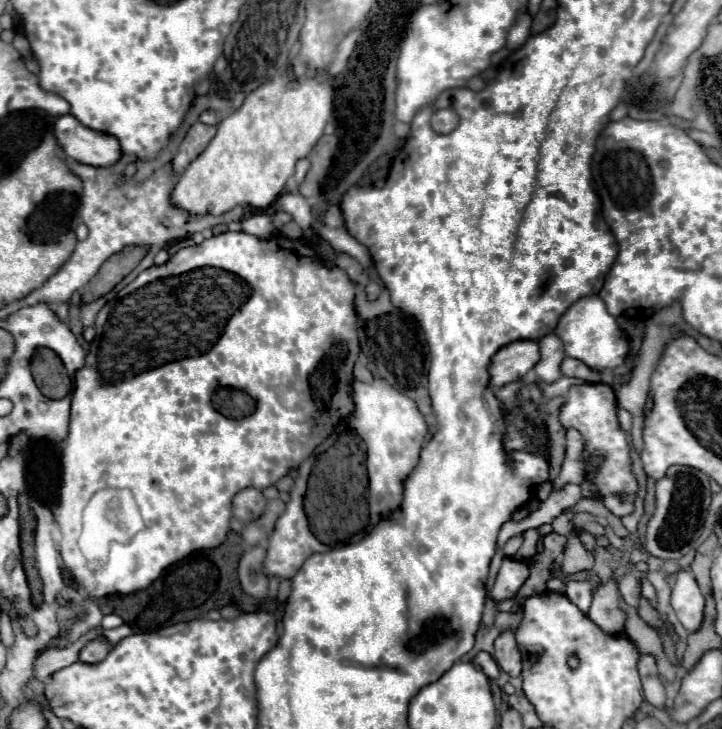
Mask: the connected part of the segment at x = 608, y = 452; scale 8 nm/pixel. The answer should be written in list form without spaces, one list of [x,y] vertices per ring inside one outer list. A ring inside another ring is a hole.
[[[586,383],[586,385],[580,385],[580,387],[572,387],[570,395],[566,399],[566,405],[560,409],[560,421],[562,421],[562,425],[566,429],[574,427],[584,435],[584,439],[586,439],[584,459],[590,453],[604,455],[602,469],[594,477],[594,481],[596,481],[596,485],[600,489],[604,505],[618,517],[624,517],[624,515],[632,513],[632,509],[634,509],[632,499],[634,499],[634,493],[636,493],[638,485],[636,485],[634,475],[630,473],[630,447],[628,447],[626,433],[620,431],[618,421],[616,421],[616,395],[614,395],[614,389],[610,385],[606,385],[606,383],[596,383],[596,385]],[[620,493],[626,495],[626,501],[620,501],[620,497],[618,497]]]

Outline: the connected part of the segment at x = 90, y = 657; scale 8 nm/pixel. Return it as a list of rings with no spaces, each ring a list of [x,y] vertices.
[[[94,639],[80,651],[80,661],[90,663],[90,665],[100,663],[108,655],[108,651],[110,651],[110,647],[102,639]]]

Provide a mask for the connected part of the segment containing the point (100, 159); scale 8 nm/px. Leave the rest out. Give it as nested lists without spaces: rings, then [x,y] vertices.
[[[62,115],[54,121],[54,135],[62,151],[74,161],[110,167],[120,159],[120,143],[116,137],[88,129],[72,115]]]

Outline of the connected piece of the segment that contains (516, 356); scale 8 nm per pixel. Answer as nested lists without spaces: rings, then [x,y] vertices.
[[[514,341],[500,349],[488,367],[490,385],[504,387],[512,381],[522,379],[538,361],[536,341]]]

